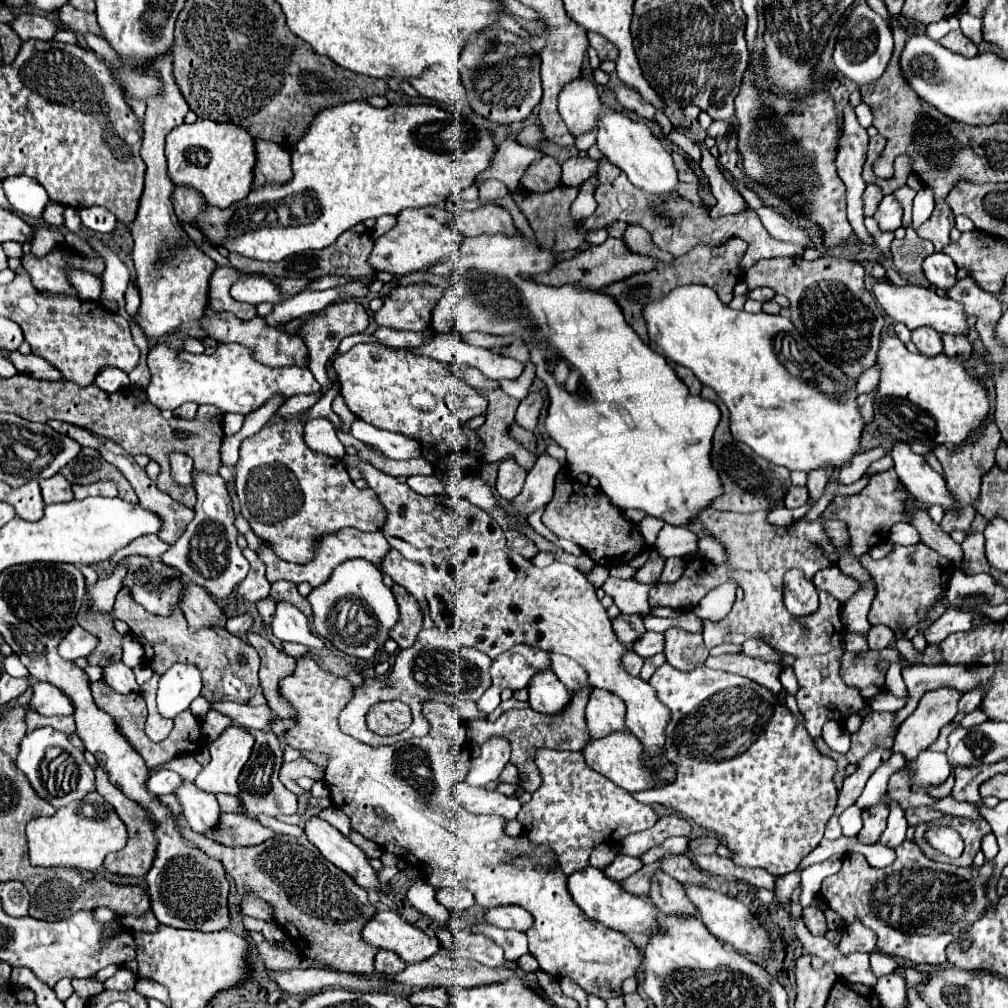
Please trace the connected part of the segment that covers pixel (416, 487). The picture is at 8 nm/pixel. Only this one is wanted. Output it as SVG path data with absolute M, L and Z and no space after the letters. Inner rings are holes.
M413 475L408 477L408 487L424 496L439 496L443 493L443 485L434 476Z

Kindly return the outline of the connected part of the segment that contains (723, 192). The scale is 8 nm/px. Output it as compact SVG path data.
M686 129L686 137L692 139L696 145L700 145L702 149L702 171L708 177L710 189L716 195L716 205L712 207L710 215L712 217L722 217L722 215L734 215L734 213L742 213L748 209L744 197L734 189L734 185L724 177L722 169L718 167L718 159L708 151L708 147L704 145L704 139L696 133L692 133L690 129Z

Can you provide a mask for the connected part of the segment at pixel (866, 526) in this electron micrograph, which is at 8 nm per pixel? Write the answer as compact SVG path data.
M888 469L884 473L876 473L872 477L872 481L868 483L868 487L864 491L860 491L858 495L852 497L836 497L830 505L828 511L824 511L826 519L842 519L848 523L848 531L850 531L850 551L856 555L864 555L868 553L874 545L882 543L886 539L886 533L890 531L890 527L894 523L910 523L912 517L908 513L908 507L918 507L918 509L928 509L928 505L920 505L920 501L916 501L910 493L906 493L904 483L896 477L894 469Z

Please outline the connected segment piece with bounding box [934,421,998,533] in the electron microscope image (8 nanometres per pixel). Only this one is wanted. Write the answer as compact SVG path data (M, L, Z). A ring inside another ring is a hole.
M986 423L986 427L982 429L982 437L980 439L970 439L968 443L964 443L962 447L950 451L946 449L944 445L942 447L936 447L934 449L934 455L940 459L942 467L944 467L944 477L946 477L946 483L948 483L948 489L958 505L958 515L954 513L946 513L944 519L940 522L941 529L944 529L946 533L954 531L954 529L960 529L960 531L966 531L976 515L976 509L972 509L974 501L978 499L978 491L980 491L980 485L982 485L982 477L988 469L992 469L996 465L996 449L998 449L998 429L994 427L994 423Z

